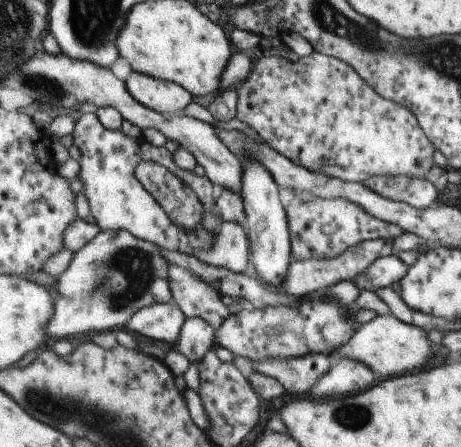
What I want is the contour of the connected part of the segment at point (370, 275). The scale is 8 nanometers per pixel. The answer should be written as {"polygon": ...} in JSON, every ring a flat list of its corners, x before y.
{"polygon":[[390,255,380,260,376,260,366,274,360,274,354,278,354,284,360,290,380,290,386,286,390,287,396,282,400,282,408,272,408,265,402,262,396,255]]}

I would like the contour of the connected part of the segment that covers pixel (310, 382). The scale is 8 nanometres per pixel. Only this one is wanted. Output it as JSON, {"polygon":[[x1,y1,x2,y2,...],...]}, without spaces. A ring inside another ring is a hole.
{"polygon":[[306,354,302,358,252,362,254,372,275,378,292,394,310,394,310,388,332,368,333,360,325,354]]}

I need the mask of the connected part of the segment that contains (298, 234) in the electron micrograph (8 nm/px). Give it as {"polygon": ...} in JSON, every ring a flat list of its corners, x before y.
{"polygon":[[288,189,280,190,281,202,286,209,288,217,288,230,290,230,290,263,294,258,298,262,304,260,334,260,338,254,346,252,361,242,369,240,392,240,404,230,398,224,380,220,376,216,370,216,362,206,344,200,344,198,334,199,314,199,303,197]]}

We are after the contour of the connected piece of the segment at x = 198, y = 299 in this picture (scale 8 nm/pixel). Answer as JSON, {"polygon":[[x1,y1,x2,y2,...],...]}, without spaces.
{"polygon":[[171,265,168,278,174,304,178,305,184,316,206,320,216,333,230,316,229,308,222,303,220,294,210,284,194,276,194,272,176,265]]}

